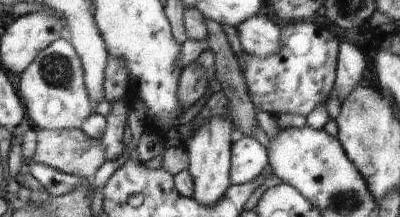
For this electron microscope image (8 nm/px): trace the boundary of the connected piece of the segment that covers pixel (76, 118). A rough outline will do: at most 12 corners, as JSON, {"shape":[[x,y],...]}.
{"shape":[[67,35],[20,73],[34,129],[79,129],[93,113]]}

